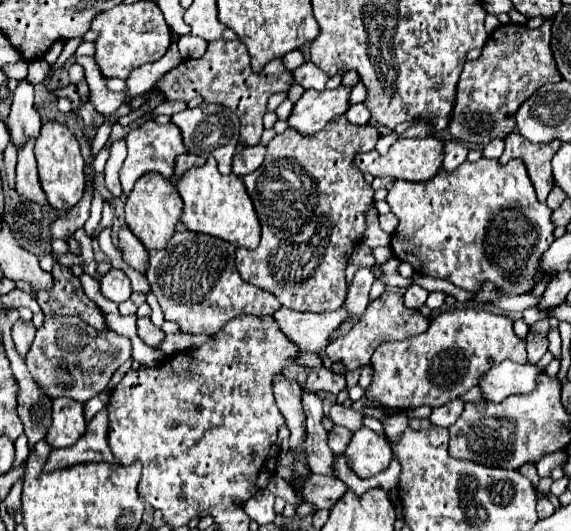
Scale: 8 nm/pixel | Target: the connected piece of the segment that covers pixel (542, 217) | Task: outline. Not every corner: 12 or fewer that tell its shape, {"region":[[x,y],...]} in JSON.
{"region":[[521,159],[395,181],[393,255],[527,293],[553,243]]}

